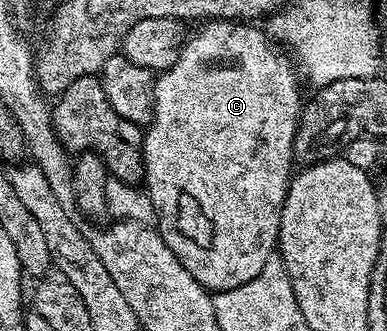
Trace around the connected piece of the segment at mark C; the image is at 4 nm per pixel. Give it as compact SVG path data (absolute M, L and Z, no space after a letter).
M213 19L205 22L196 35L187 40L180 48L180 56L176 64L168 70L159 72L152 84L151 118L144 131L144 178L142 187L152 202L152 214L158 220L160 236L170 245L174 257L202 285L209 293L219 293L238 289L238 285L246 285L246 281L254 281L258 273L266 265L266 261L274 258L280 241L280 218L282 217L282 205L286 201L288 185L294 174L294 137L300 124L300 112L302 110L302 98L300 99L300 87L296 84L298 71L293 60L283 50L278 49L277 44L268 38L259 26L245 25L240 21L227 19Z

